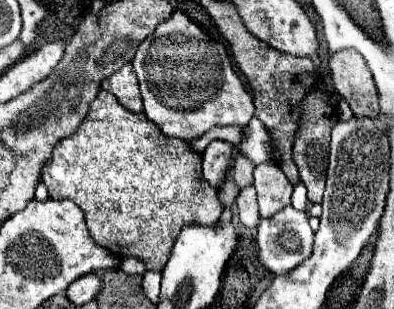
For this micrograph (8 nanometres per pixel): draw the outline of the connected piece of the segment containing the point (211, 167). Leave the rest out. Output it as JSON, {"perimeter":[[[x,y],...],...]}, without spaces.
{"perimeter":[[[213,140],[203,152],[203,176],[213,186],[219,188],[233,154],[233,146],[225,140]]]}

